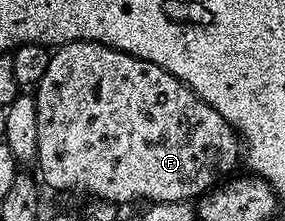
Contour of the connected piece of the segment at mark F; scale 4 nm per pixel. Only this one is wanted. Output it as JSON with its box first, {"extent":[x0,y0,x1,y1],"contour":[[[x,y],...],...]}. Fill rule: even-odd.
{"extent":[35,41,243,203],"contour":[[[73,41],[69,45],[60,46],[53,53],[51,63],[47,63],[47,72],[35,87],[35,96],[39,115],[39,147],[35,165],[36,168],[41,168],[40,180],[53,189],[60,187],[62,173],[65,177],[73,177],[69,181],[71,188],[78,189],[81,193],[90,193],[93,197],[102,197],[105,201],[145,201],[144,203],[183,201],[189,203],[200,198],[201,194],[209,192],[222,179],[228,178],[236,170],[233,168],[236,167],[237,160],[240,162],[243,157],[243,142],[237,130],[231,127],[231,123],[227,123],[227,119],[223,119],[223,115],[219,115],[219,111],[215,111],[215,107],[203,103],[203,99],[199,99],[195,91],[191,91],[179,79],[175,79],[175,75],[163,71],[163,67],[113,49],[110,45],[103,45],[100,41]]]}

